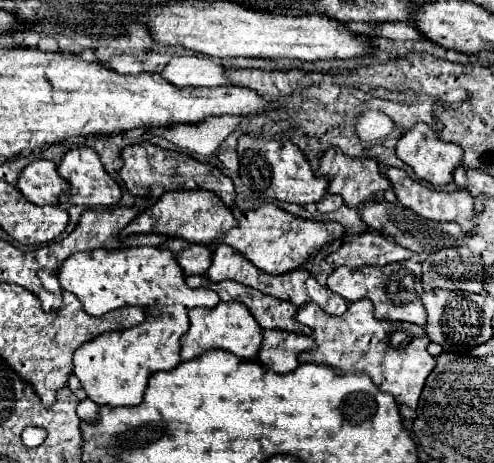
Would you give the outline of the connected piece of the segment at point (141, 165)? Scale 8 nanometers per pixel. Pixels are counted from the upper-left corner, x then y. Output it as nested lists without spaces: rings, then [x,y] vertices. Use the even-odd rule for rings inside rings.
[[[142,142],[142,144],[126,146],[122,150],[122,160],[124,160],[124,166],[118,174],[124,180],[126,188],[134,196],[142,196],[142,198],[148,198],[150,202],[156,202],[168,190],[196,190],[196,188],[202,188],[202,190],[214,192],[232,210],[236,208],[236,204],[234,204],[236,190],[234,190],[232,180],[224,172],[220,172],[220,168],[216,168],[212,164],[202,164],[202,162],[194,160],[192,156],[188,156],[184,152],[164,150],[160,146]]]

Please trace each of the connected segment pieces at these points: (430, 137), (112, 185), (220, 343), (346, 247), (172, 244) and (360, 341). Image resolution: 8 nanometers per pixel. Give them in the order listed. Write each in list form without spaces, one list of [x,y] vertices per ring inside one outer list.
[[[416,124],[412,130],[408,130],[398,142],[396,142],[396,154],[402,162],[406,162],[418,178],[434,184],[434,186],[446,186],[452,182],[454,170],[462,164],[462,148],[458,144],[448,144],[436,138],[436,134],[426,124]]]
[[[80,148],[80,150],[68,150],[58,166],[58,174],[70,182],[70,190],[64,192],[64,196],[60,198],[60,202],[70,202],[76,206],[86,206],[86,208],[94,208],[94,206],[116,206],[122,198],[120,194],[120,186],[116,184],[116,180],[112,180],[108,176],[108,172],[104,170],[98,154],[92,148]]]
[[[220,302],[214,308],[192,308],[190,328],[180,338],[180,346],[182,346],[180,350],[182,360],[192,360],[212,348],[232,352],[244,360],[256,360],[262,346],[262,328],[248,312],[248,308],[244,308],[244,304],[240,302]]]
[[[364,232],[356,240],[342,242],[342,246],[334,252],[328,252],[324,260],[332,266],[350,266],[350,268],[360,268],[360,266],[386,266],[392,262],[400,262],[406,258],[412,258],[414,254],[402,248],[400,244],[392,244],[378,232]]]
[[[168,238],[162,248],[170,250],[174,254],[174,258],[178,260],[178,264],[182,266],[186,276],[196,276],[196,274],[204,276],[204,272],[208,270],[208,264],[212,258],[210,246],[188,244],[188,242],[178,240],[178,238]]]
[[[368,298],[352,302],[342,316],[330,316],[316,304],[304,304],[296,312],[296,320],[314,330],[316,350],[300,354],[300,362],[326,364],[340,374],[366,374],[382,390],[394,396],[398,404],[416,408],[428,374],[436,366],[436,358],[426,352],[430,344],[420,326],[408,322],[388,322],[374,318],[374,304]]]

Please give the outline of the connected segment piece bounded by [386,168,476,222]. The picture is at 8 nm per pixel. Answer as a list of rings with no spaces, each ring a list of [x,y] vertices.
[[[388,168],[386,178],[392,182],[398,202],[418,216],[436,222],[456,222],[474,218],[474,198],[468,190],[436,190],[412,180],[402,168]]]

